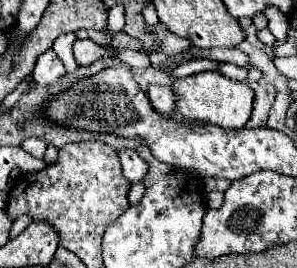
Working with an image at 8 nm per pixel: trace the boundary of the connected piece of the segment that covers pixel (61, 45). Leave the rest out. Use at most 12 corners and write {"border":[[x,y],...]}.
{"border":[[63,33],[53,49],[69,73],[79,69],[73,57],[75,33]]}

